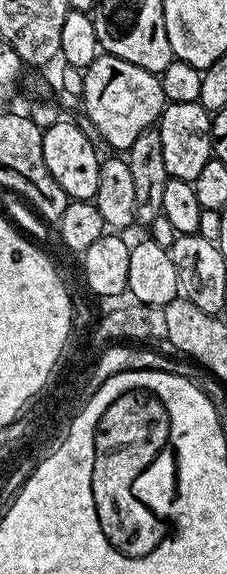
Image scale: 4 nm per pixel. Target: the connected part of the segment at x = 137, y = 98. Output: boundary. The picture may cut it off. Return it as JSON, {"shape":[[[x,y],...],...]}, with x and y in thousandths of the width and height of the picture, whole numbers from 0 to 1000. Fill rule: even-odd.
{"shape":[[[432,94],[427,105],[370,118],[374,146],[352,171],[374,178],[374,200],[410,213],[410,221],[502,256],[502,265],[551,267],[590,251],[621,232],[670,223],[705,209],[709,195],[736,185],[705,136],[648,120],[612,120],[612,113],[577,113],[577,106],[542,106],[502,96]]]}

